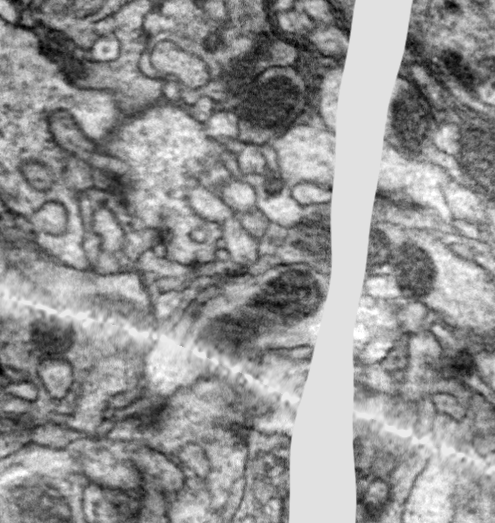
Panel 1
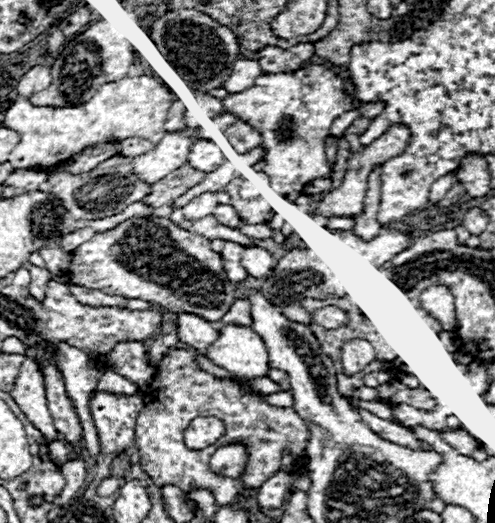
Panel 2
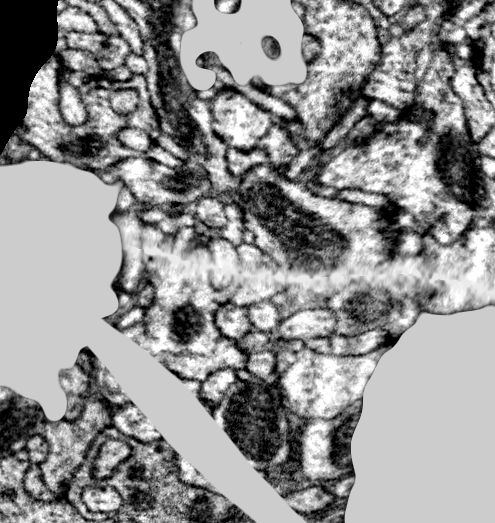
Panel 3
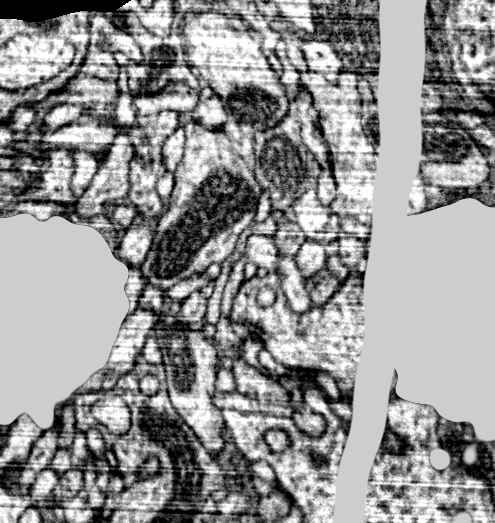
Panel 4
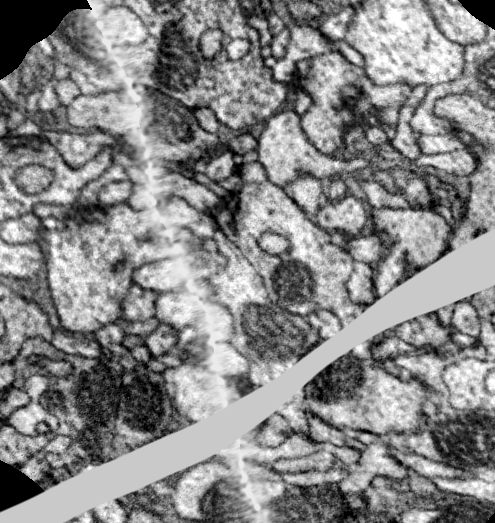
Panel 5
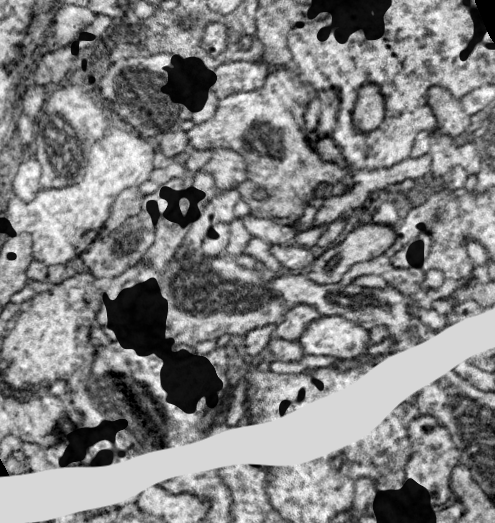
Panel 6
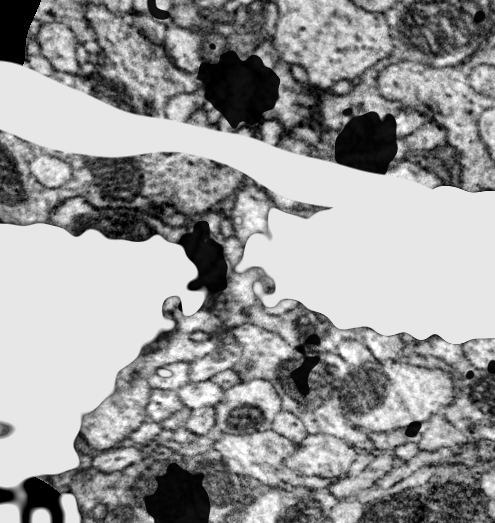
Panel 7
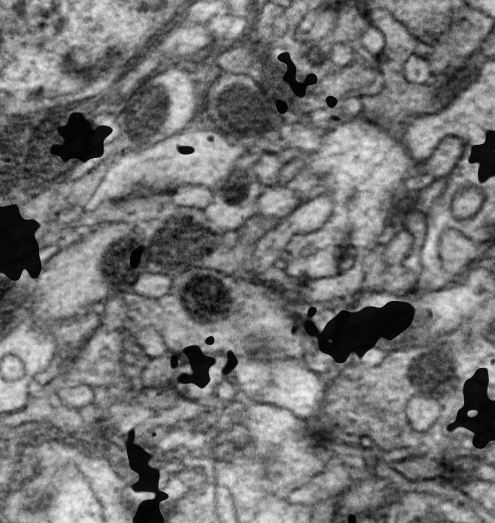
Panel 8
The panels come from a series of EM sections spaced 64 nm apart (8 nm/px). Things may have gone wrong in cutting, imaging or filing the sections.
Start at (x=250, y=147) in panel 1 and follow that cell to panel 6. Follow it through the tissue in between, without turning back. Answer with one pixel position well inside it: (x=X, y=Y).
(x=172, y=144)

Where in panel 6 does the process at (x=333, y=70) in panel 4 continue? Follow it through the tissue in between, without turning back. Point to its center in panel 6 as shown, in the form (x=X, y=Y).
(x=10, y=277)

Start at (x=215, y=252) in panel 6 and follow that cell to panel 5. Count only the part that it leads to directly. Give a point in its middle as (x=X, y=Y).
(x=201, y=263)

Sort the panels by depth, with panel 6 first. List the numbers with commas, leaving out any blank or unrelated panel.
6, 3, 2, 4, 1, 8, 5, 7

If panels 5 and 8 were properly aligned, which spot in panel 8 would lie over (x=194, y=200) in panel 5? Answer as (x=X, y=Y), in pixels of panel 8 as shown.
(x=320, y=285)

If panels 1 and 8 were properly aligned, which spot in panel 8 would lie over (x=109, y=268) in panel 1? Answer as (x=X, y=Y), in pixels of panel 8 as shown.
(x=392, y=290)

